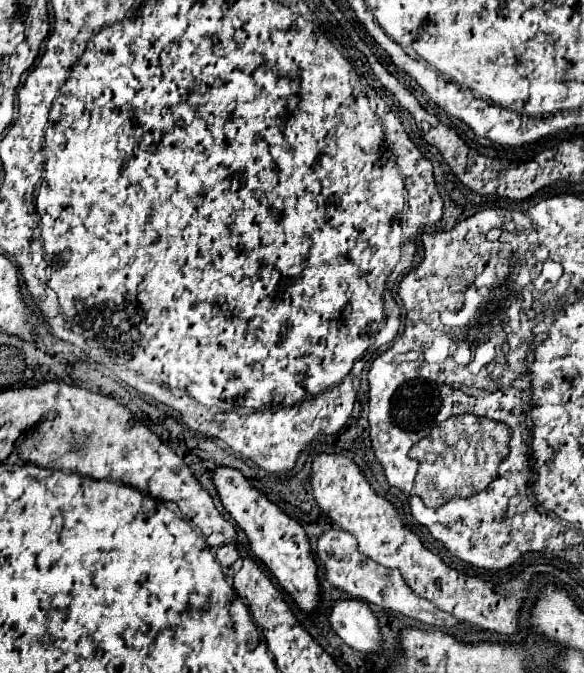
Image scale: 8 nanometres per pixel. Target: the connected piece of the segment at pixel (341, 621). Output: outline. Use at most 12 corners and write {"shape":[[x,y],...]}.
{"shape":[[359,599],[329,607],[331,629],[357,651],[379,651],[375,615]]}

